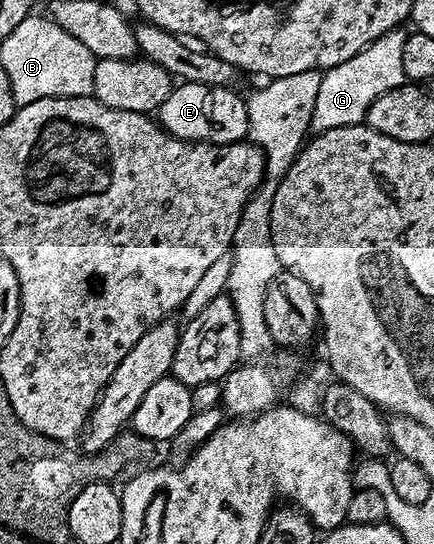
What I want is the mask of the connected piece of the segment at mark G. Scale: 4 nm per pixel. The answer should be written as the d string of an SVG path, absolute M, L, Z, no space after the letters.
M402 28L391 29L345 63L323 73L316 107L312 110L310 132L318 135L341 126L362 124L368 107L385 91L406 84L404 75L404 45L408 36Z

